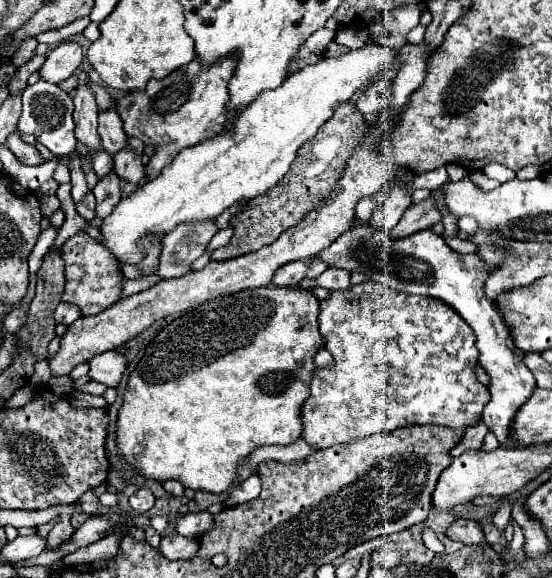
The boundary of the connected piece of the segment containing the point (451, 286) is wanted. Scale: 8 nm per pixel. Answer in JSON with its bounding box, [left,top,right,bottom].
[318,220,536,446]

